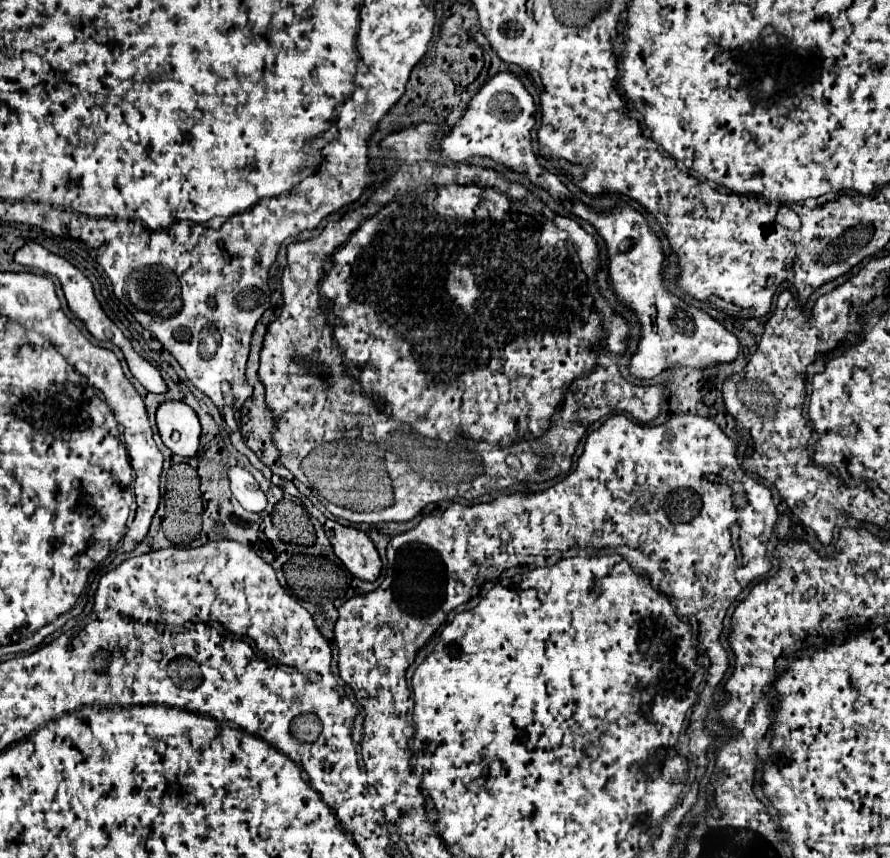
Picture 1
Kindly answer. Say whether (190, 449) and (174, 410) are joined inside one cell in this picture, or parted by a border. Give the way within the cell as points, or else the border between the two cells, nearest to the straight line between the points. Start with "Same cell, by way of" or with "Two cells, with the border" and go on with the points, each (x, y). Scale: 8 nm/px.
Same cell, by way of (186, 430)

